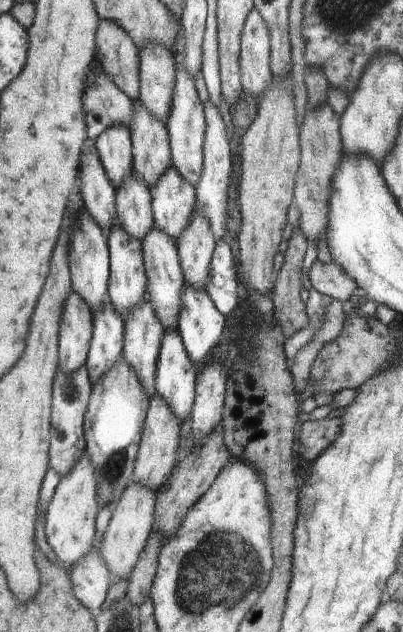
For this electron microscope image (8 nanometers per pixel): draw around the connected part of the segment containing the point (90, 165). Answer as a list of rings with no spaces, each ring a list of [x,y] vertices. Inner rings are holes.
[[[94,146],[82,154],[80,194],[84,200],[84,210],[94,218],[94,222],[109,231],[116,220],[116,194]]]

